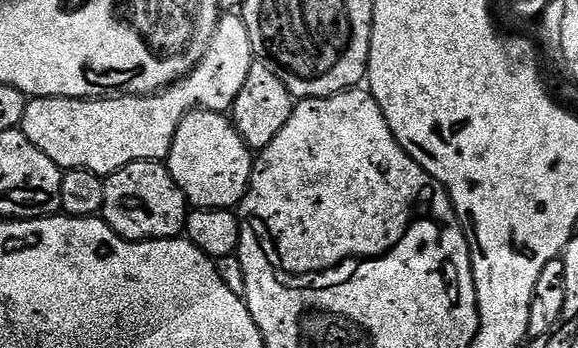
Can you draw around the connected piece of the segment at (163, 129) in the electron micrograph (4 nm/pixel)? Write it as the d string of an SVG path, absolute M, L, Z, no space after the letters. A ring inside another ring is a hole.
M183 77L157 93L118 93L101 99L31 98L24 109L21 133L63 172L90 171L108 176L129 163L164 161L180 121L199 106L198 83Z

